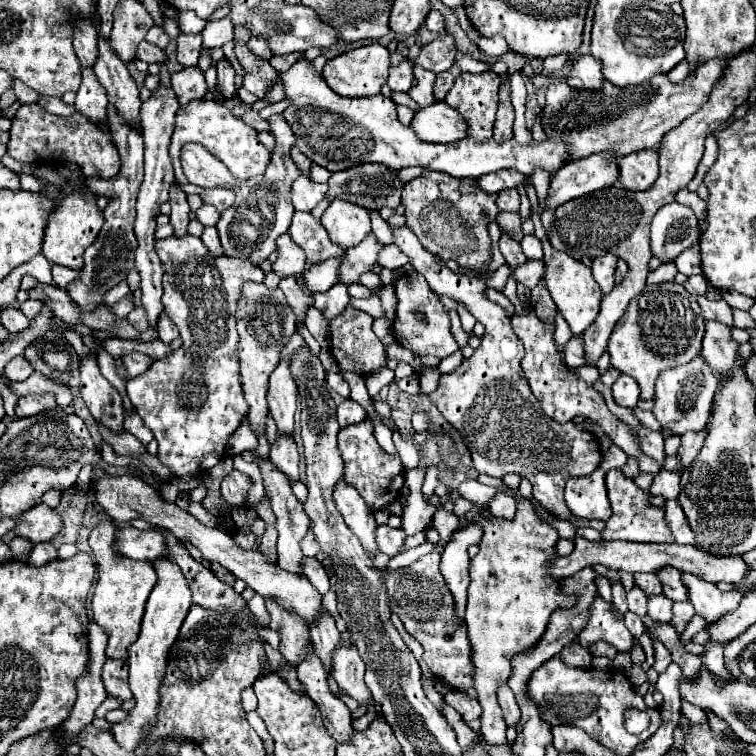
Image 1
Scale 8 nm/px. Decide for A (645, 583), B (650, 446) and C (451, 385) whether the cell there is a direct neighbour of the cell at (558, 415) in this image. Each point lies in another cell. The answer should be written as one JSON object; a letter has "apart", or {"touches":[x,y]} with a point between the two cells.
{"A":"apart","B":{"touches":[646,454]},"C":{"touches":[528,382]}}

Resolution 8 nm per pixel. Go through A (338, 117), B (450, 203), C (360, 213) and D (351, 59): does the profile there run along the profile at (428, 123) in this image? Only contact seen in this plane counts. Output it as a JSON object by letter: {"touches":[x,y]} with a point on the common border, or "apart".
{"A":{"touches":[431,141]},"B":"apart","C":"apart","D":"apart"}

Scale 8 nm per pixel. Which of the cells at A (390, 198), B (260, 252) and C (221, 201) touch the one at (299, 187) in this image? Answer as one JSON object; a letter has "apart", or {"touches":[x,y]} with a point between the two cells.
{"A":{"touches":[327,189]},"B":{"touches":[290,192]},"C":"apart"}

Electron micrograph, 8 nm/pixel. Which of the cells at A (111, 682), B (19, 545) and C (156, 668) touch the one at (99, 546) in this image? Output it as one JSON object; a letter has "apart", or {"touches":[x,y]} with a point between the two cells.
{"A":{"touches":[117,658]},"B":"apart","C":{"touches":[144,611]}}

